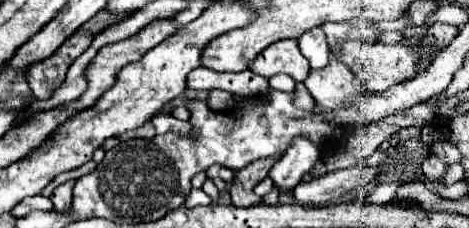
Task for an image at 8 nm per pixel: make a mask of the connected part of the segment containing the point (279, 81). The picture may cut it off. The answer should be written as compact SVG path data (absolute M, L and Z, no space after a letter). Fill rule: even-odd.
M285 74L272 76L269 78L269 84L272 88L283 92L291 92L295 87L295 81L290 76Z

